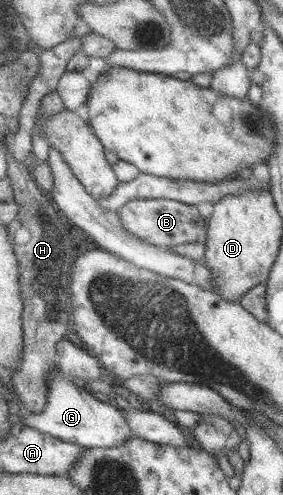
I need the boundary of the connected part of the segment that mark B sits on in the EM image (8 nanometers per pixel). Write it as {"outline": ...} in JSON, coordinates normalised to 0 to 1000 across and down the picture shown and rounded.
{"outline":[[[470,402],[424,424],[428,446],[484,479],[527,491],[615,503],[625,497],[703,487],[710,471],[735,475],[735,446],[689,414],[668,414],[618,402]]]}

